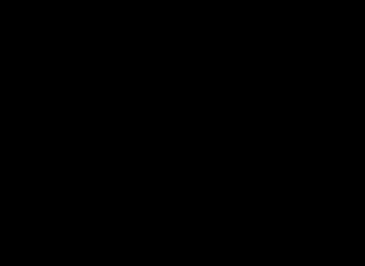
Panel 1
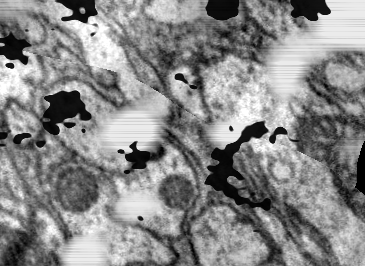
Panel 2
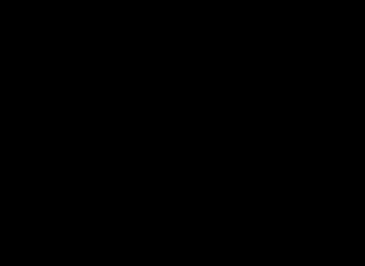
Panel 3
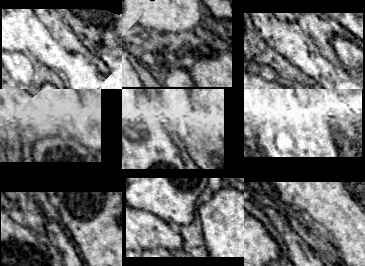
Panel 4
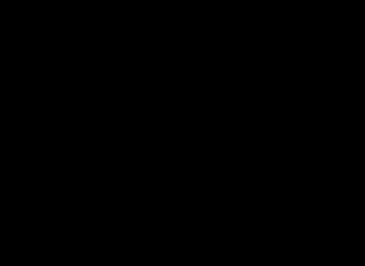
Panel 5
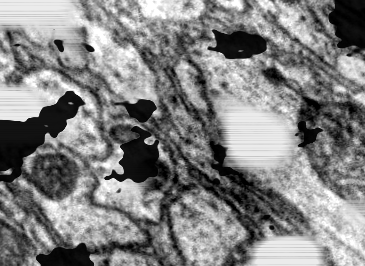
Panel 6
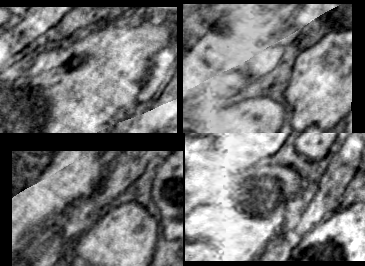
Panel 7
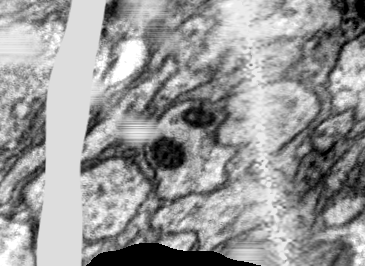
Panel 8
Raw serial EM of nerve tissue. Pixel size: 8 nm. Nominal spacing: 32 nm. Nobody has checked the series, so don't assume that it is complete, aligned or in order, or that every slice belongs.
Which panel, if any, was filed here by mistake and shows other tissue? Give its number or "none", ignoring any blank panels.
none

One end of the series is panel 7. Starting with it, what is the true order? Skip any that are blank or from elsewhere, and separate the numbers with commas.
7, 6, 4, 2, 8

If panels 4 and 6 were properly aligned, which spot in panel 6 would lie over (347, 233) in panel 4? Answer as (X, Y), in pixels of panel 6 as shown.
(320, 214)

